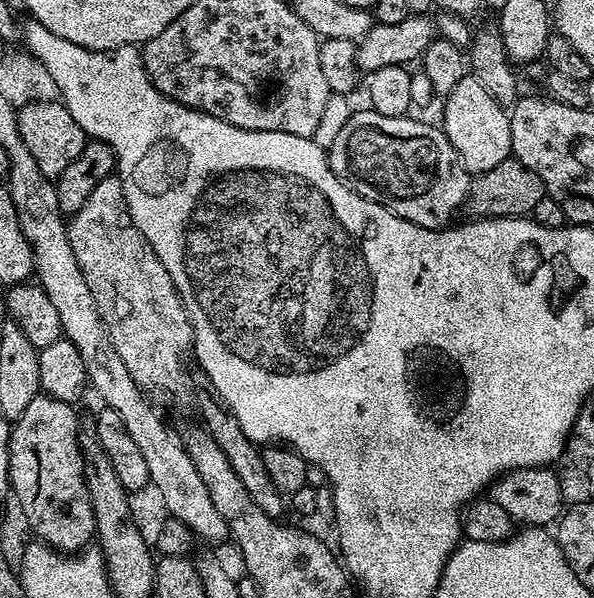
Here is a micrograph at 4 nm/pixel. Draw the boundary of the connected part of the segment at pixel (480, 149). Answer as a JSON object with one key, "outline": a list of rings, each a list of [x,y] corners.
{"outline":[[[468,74],[453,86],[451,93],[445,97],[443,103],[443,124],[441,130],[447,136],[447,141],[453,146],[453,150],[459,156],[468,173],[478,174],[485,170],[493,170],[493,166],[505,162],[511,156],[511,118],[508,109],[502,108],[497,102],[493,102],[493,97],[489,95],[489,90],[477,82],[477,78]]]}

